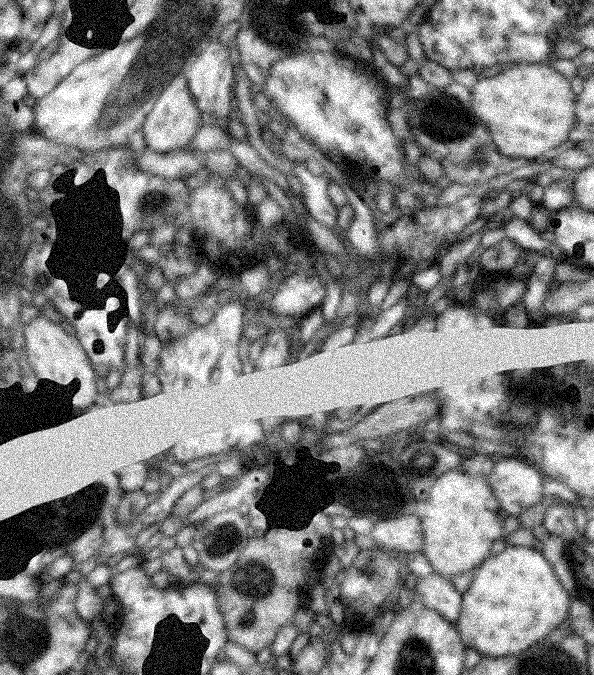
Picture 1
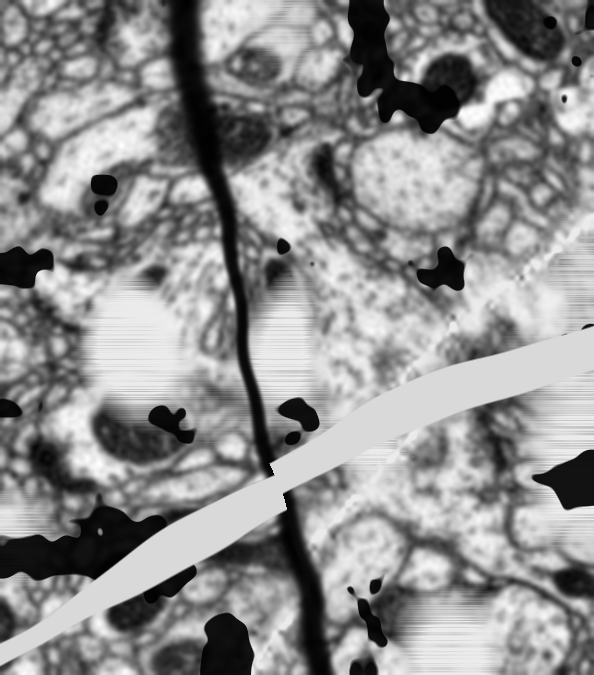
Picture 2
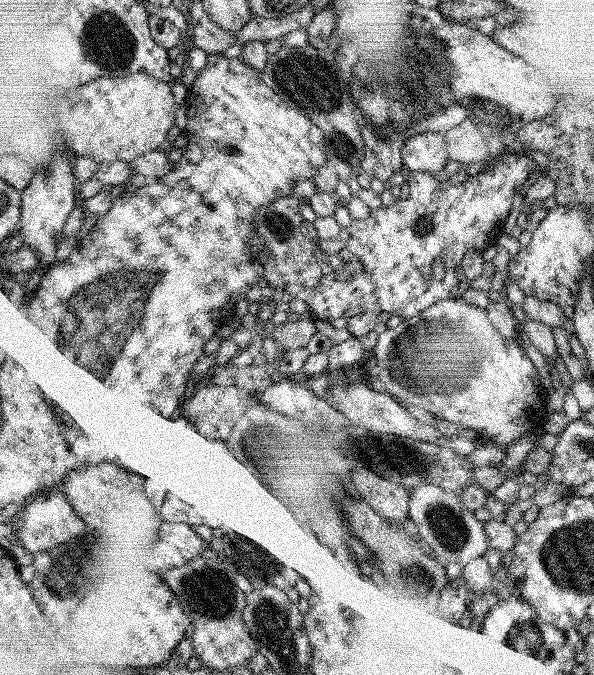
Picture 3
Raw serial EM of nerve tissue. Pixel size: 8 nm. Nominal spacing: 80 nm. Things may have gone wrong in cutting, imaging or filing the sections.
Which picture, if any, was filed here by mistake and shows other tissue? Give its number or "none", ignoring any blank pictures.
none

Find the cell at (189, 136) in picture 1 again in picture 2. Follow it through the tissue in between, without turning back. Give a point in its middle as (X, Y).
(140, 206)

